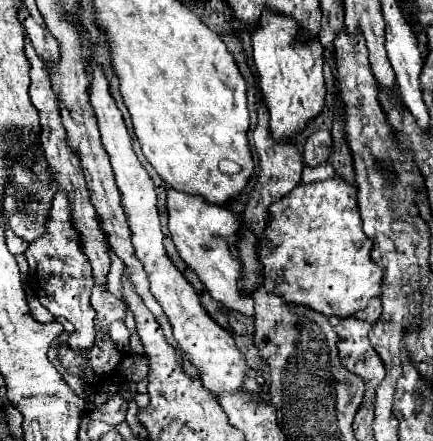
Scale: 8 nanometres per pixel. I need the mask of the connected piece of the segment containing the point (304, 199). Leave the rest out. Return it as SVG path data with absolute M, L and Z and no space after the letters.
M341 176L323 180L323 182L313 182L313 184L299 184L299 186L297 186L295 190L291 190L281 202L277 202L275 206L271 206L269 212L271 212L271 222L269 222L267 230L265 230L265 236L275 244L275 250L263 248L263 256L261 256L263 266L265 266L265 270L267 270L267 274L265 274L265 286L267 286L269 290L275 290L277 294L281 294L281 298L285 298L285 300L291 302L291 304L303 304L303 306L309 306L309 308L313 308L313 310L325 314L327 318L331 318L331 316L349 318L349 316L353 316L355 312L365 310L365 306L369 304L369 300L381 294L381 278L383 278L383 270L381 270L375 262L371 262L373 241L369 240L369 238L363 234L363 230L361 230L361 218L359 218L359 206L357 206L357 190L355 190L355 186L347 184Z

